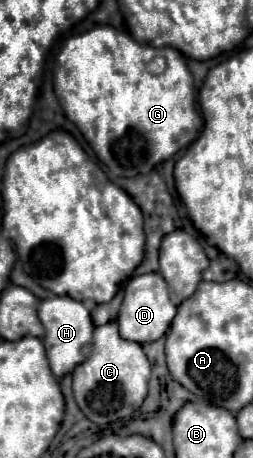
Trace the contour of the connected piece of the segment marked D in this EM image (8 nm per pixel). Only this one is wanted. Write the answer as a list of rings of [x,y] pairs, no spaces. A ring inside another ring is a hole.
[[[158,272],[132,276],[128,280],[126,290],[124,290],[124,300],[120,306],[120,314],[118,314],[120,336],[124,340],[132,340],[138,344],[154,342],[166,334],[174,316],[176,316],[176,306],[170,300],[168,284],[166,284],[166,280],[162,280],[162,276]]]

